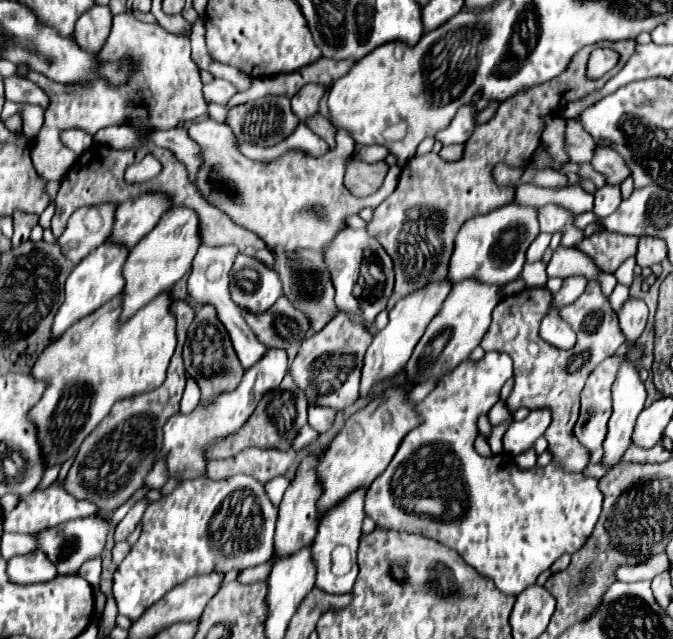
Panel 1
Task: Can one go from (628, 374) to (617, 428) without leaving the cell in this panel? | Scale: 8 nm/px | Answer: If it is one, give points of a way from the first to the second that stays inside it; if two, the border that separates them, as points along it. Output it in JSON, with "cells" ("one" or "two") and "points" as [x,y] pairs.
{"cells":"one","points":[[628,401]]}

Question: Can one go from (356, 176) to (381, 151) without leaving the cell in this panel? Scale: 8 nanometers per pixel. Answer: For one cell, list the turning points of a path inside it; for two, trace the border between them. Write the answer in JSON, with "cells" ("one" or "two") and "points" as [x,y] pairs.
{"cells":"two","points":[[352,158],[367,163],[378,163],[381,161],[385,161]]}

